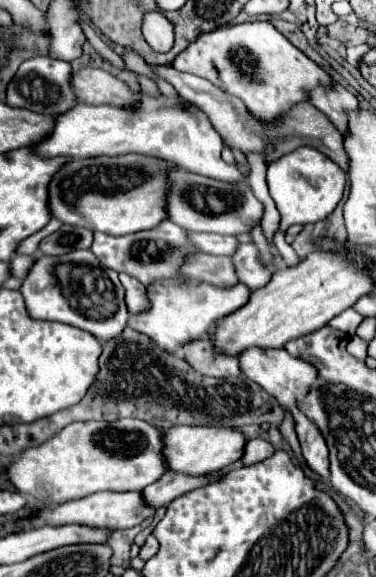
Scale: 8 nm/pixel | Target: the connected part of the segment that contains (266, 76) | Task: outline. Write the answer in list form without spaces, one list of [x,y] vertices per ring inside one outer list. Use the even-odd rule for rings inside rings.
[[[268,21],[238,23],[202,33],[192,45],[188,45],[188,49],[184,49],[174,59],[172,67],[178,71],[200,75],[222,91],[240,97],[246,107],[252,109],[252,115],[256,115],[260,121],[274,121],[280,113],[288,111],[298,101],[308,101],[304,89],[332,83],[332,77],[320,65],[316,65],[300,49],[296,49]],[[236,49],[248,49],[248,53],[256,57],[256,77],[260,77],[260,81],[244,81],[244,77],[240,77],[240,69],[232,65],[232,53],[236,53]]]

